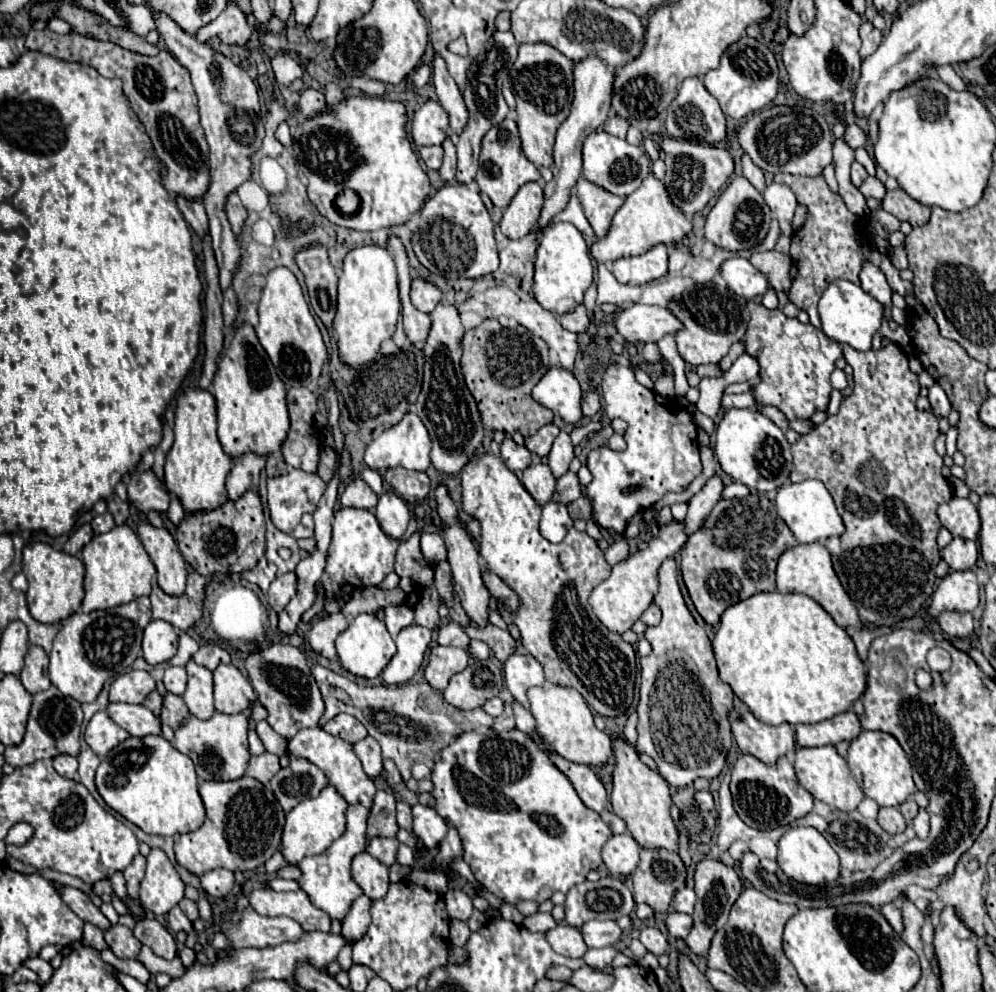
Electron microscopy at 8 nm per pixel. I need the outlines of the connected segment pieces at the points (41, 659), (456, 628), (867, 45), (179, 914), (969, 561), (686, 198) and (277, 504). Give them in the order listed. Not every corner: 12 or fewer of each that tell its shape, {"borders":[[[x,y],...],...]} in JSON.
{"borders":[[[30,646],[20,680],[36,694],[50,686],[44,648]],[[450,620],[438,628],[438,644],[462,646],[470,638],[462,626]],[[868,20],[860,26],[862,48],[866,58],[882,42],[882,32]],[[174,906],[168,912],[172,932],[192,932],[192,922]],[[954,538],[942,558],[952,570],[976,566],[978,546],[972,540]],[[664,138],[670,202],[702,210],[734,172],[710,144]],[[288,468],[268,478],[270,520],[292,532],[314,512],[326,482]]]}

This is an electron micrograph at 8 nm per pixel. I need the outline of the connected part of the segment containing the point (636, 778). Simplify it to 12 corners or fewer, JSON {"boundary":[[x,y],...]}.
{"boundary":[[614,736],[610,802],[644,848],[678,852],[670,790]]}

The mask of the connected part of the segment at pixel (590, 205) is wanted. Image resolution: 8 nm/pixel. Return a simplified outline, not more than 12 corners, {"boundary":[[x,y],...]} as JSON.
{"boundary":[[580,178],[576,194],[598,238],[624,198]]}

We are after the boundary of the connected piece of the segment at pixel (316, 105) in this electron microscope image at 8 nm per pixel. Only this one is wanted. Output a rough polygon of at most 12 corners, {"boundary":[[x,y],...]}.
{"boundary":[[314,88],[300,92],[302,116],[314,116],[326,106],[324,94]]}

